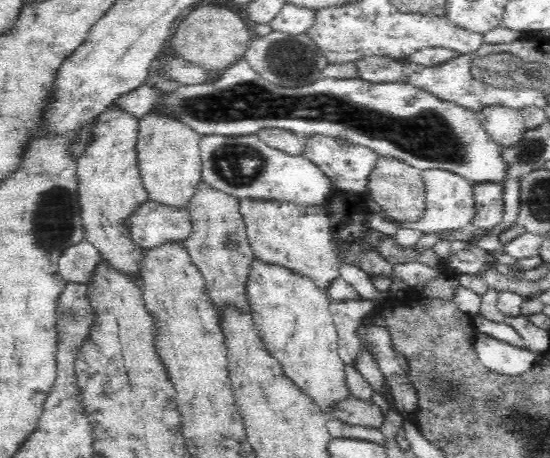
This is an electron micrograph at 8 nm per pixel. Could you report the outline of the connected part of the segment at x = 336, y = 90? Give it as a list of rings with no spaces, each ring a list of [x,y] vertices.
[[[243,57],[241,61],[235,62],[234,65],[228,67],[228,69],[224,71],[224,75],[220,76],[220,79],[218,79],[218,81],[214,81],[214,83],[182,86],[176,85],[174,89],[171,89],[168,91],[168,93],[166,93],[166,90],[163,90],[156,85],[150,85],[150,83],[146,82],[139,87],[136,87],[136,89],[132,89],[131,91],[128,91],[128,93],[120,95],[120,97],[116,98],[112,104],[114,108],[128,113],[128,115],[136,118],[138,121],[145,119],[149,114],[152,113],[178,120],[178,122],[182,122],[183,125],[188,125],[188,127],[194,130],[194,132],[199,133],[201,136],[212,134],[219,136],[249,136],[261,132],[262,129],[278,129],[294,133],[294,135],[301,138],[310,138],[311,136],[316,135],[326,136],[328,138],[332,137],[334,139],[338,137],[346,137],[354,144],[373,149],[378,155],[402,161],[402,163],[406,163],[406,165],[409,165],[420,172],[428,169],[443,169],[444,171],[455,173],[456,175],[471,181],[473,184],[503,184],[506,180],[506,175],[508,175],[508,162],[506,162],[506,160],[504,160],[504,156],[502,156],[502,147],[493,139],[490,139],[490,137],[487,135],[487,132],[483,129],[481,122],[478,120],[477,112],[464,109],[463,107],[458,107],[457,105],[450,104],[450,102],[439,101],[438,98],[434,98],[433,96],[430,96],[430,94],[422,92],[417,88],[412,88],[412,86],[408,84],[380,84],[371,83],[363,80],[362,78],[332,79],[323,77],[319,81],[306,84],[304,86],[284,88],[272,84],[258,76],[258,73],[254,72],[254,69],[250,67]]]

